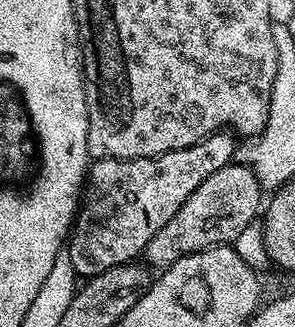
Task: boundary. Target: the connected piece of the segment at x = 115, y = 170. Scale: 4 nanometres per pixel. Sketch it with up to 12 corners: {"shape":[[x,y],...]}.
{"shape":[[217,132],[157,158],[95,159],[66,243],[87,280],[139,259],[202,180]]}

